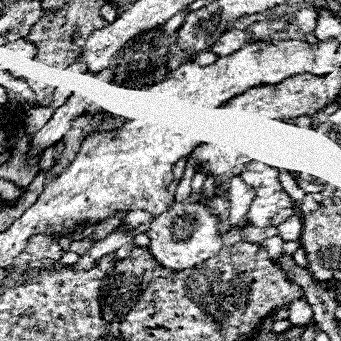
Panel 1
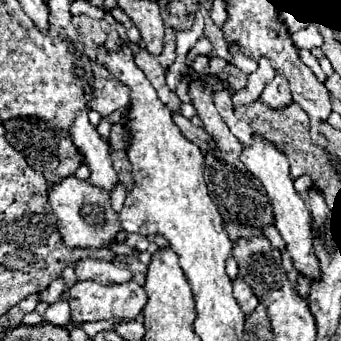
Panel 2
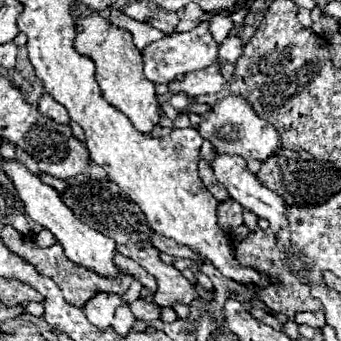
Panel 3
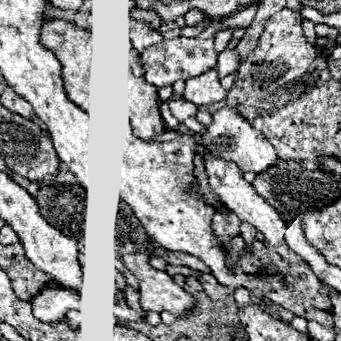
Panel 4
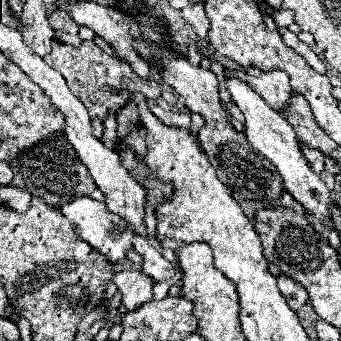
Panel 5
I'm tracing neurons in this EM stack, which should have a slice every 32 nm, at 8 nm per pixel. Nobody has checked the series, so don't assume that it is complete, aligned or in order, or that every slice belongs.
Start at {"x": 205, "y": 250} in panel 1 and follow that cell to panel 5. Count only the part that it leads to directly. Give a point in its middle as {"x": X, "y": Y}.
{"x": 91, "y": 220}

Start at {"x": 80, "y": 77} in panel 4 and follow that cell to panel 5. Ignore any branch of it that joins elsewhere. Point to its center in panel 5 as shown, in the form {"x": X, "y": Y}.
{"x": 215, "y": 303}

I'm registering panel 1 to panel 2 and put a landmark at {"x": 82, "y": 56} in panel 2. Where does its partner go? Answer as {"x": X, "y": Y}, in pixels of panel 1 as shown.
{"x": 9, "y": 277}

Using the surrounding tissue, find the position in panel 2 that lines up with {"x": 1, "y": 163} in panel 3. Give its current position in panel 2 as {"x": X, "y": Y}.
{"x": 313, "y": 269}

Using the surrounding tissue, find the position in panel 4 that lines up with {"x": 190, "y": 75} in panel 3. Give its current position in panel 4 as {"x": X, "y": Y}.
{"x": 189, "y": 82}

